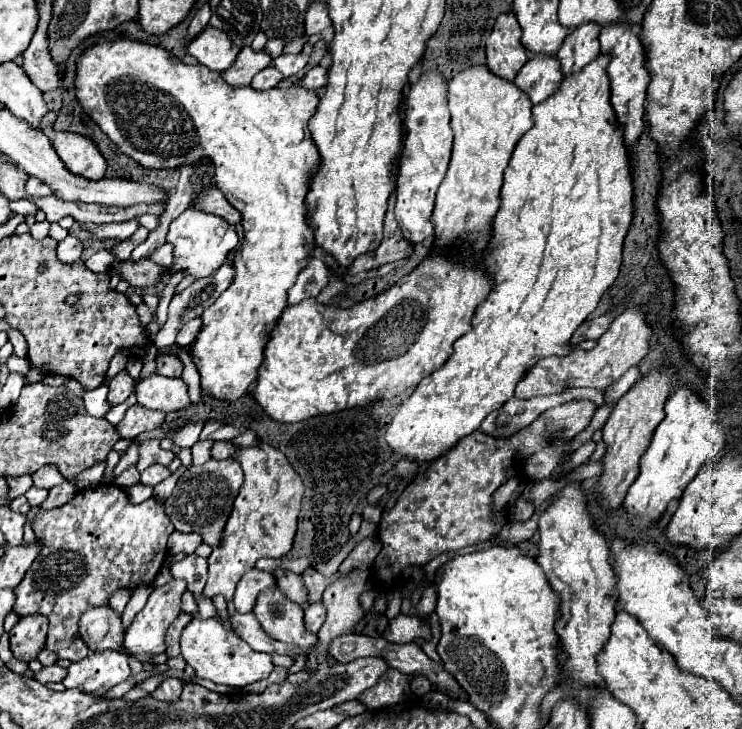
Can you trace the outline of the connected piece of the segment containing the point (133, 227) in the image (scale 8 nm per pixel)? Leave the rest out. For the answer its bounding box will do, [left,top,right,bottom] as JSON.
[86,220,138,240]

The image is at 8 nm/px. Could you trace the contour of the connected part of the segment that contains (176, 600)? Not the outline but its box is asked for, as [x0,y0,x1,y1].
[124,580,186,662]

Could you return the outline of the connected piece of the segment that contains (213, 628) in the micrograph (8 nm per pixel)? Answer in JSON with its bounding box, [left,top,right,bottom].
[180,616,274,688]

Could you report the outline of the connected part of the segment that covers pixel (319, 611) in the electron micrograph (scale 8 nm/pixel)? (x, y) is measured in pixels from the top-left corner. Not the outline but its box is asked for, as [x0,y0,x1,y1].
[304,604,326,634]

